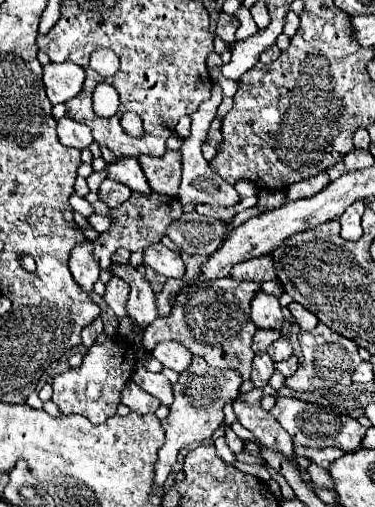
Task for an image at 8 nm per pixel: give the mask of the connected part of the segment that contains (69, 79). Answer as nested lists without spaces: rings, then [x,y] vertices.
[[[72,62],[44,66],[44,88],[48,100],[52,104],[60,104],[74,98],[82,90],[84,78],[84,70]]]

